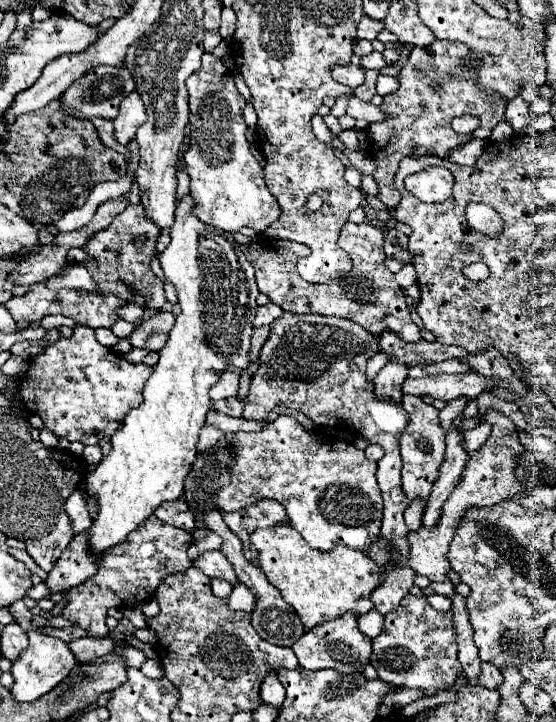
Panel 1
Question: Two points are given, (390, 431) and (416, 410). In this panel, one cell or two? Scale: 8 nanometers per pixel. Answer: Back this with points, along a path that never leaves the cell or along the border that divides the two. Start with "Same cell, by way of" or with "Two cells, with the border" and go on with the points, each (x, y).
Two cells, with the border (400, 403), (408, 416), (408, 424), (400, 437), (400, 455), (402, 458), (401, 480), (402, 489), (410, 501)

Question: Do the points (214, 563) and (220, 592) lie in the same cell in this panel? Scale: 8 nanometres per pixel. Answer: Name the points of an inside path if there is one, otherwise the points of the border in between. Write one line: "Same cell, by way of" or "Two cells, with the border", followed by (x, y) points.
Two cells, with the border (210, 579), (220, 578), (221, 580), (226, 580), (227, 582), (230, 582), (234, 585)

